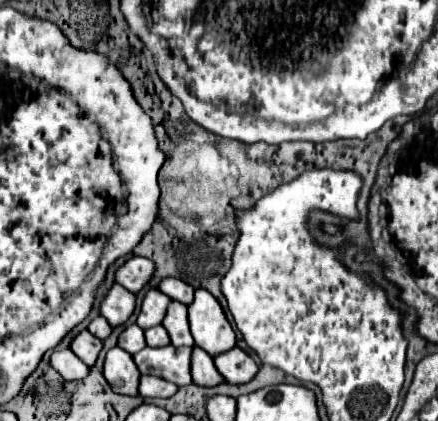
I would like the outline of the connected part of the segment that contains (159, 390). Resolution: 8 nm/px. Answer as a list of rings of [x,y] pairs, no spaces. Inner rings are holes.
[[[141,376],[139,378],[139,394],[147,398],[169,398],[177,392],[177,386],[159,376]]]

